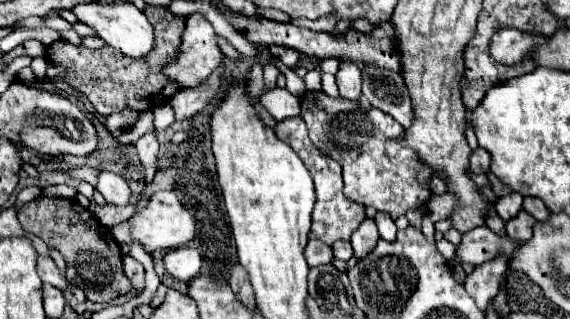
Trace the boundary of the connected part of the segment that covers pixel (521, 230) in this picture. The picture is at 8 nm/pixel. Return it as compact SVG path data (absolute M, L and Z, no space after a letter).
M520 210L516 218L506 222L506 234L514 240L522 240L528 242L532 238L532 228L534 228L536 220L534 216L530 216L526 210Z

